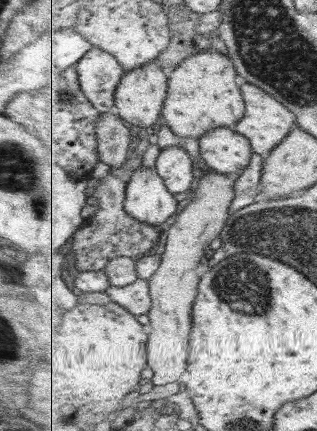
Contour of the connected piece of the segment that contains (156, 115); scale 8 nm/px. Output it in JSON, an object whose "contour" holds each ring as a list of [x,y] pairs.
{"contour":[[[149,62],[143,68],[127,71],[117,86],[115,111],[131,125],[140,128],[153,126],[163,116],[165,98],[168,97],[168,82],[169,77],[165,76],[162,67],[156,62]]]}

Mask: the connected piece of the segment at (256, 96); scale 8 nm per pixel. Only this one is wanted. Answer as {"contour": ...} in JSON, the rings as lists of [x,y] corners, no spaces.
{"contour":[[[249,82],[241,87],[246,103],[246,112],[233,129],[249,138],[254,152],[266,158],[292,132],[298,122],[297,115],[293,111],[289,111],[283,103],[278,102],[277,98],[273,98],[269,92],[265,92],[263,88]]]}

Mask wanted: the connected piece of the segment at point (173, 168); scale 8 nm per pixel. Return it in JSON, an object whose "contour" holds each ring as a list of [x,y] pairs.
{"contour":[[[181,146],[162,149],[156,164],[157,172],[173,194],[191,190],[195,180],[193,167],[196,168],[192,155]]]}

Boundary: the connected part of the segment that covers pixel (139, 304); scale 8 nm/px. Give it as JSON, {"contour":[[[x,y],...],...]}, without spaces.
{"contour":[[[141,277],[137,282],[124,287],[112,285],[105,292],[113,302],[136,316],[148,315],[151,311],[152,297],[150,296],[149,279]]]}

